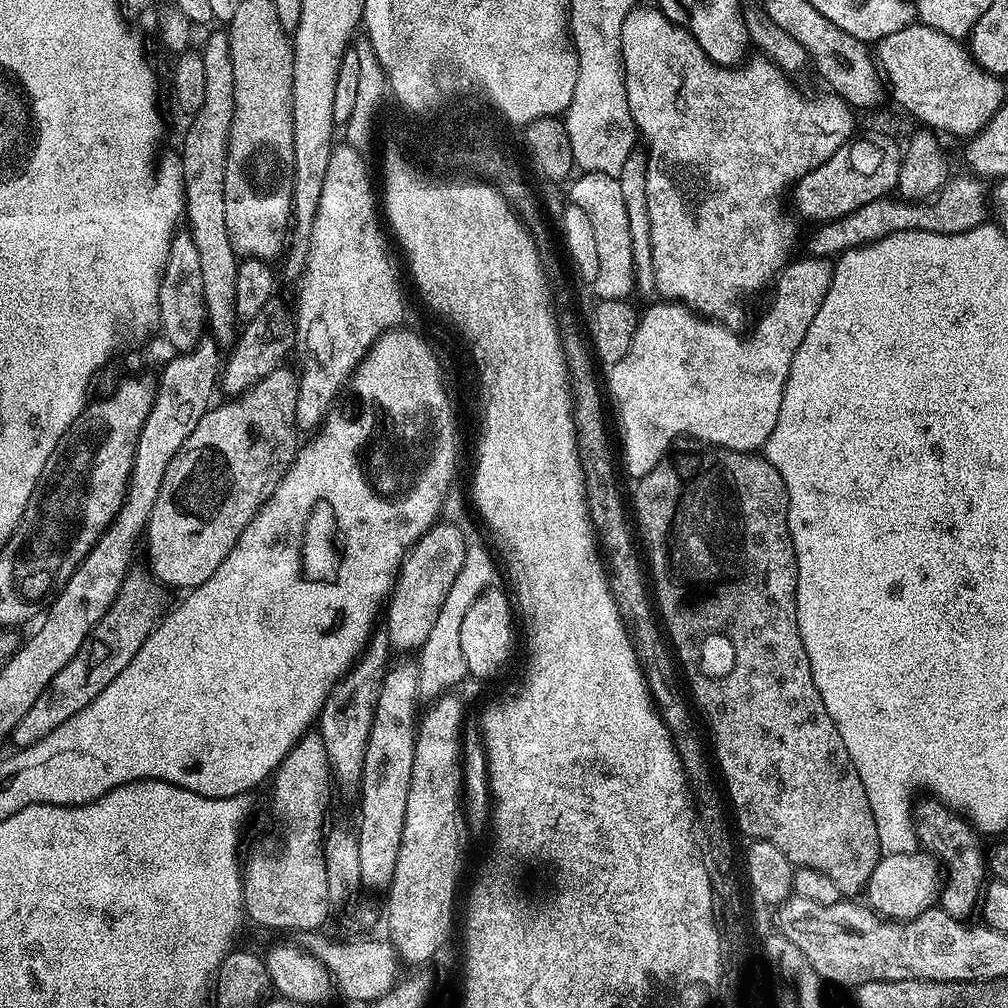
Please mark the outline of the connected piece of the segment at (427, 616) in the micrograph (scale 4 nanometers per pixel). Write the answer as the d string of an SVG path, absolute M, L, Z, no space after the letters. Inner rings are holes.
M437 521L420 536L408 555L405 556L401 564L400 573L396 577L396 584L392 589L386 604L386 631L392 644L400 651L418 650L424 644L426 638L430 636L430 629L434 626L438 613L442 610L442 605L446 602L446 596L450 592L450 587L454 584L454 578L458 576L458 571L462 568L465 550L468 545L468 538L465 538L464 531L459 525Z

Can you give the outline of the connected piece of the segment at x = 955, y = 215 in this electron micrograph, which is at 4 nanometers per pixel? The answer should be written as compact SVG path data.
M963 175L957 180L956 177L949 179L931 202L905 202L899 198L885 198L866 202L866 206L858 206L858 210L842 218L817 223L813 227L816 229L809 234L803 251L810 256L836 258L841 252L849 252L851 248L860 248L863 244L873 244L892 232L954 234L977 228L986 220L986 188L980 185L983 183L979 179Z

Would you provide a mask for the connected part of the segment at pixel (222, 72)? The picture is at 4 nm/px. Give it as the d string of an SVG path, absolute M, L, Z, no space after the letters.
M227 31L212 32L202 49L202 66L206 70L206 102L202 102L202 110L191 117L188 129L184 132L184 145L180 148L178 167L184 178L184 197L186 203L186 218L190 220L190 231L194 244L198 246L198 258L202 265L202 294L204 305L208 311L207 325L217 344L231 346L235 344L238 335L238 317L234 306L234 278L238 253L232 249L230 230L226 230L226 156L228 154L228 139L230 128L234 122L234 58L232 57L232 42Z

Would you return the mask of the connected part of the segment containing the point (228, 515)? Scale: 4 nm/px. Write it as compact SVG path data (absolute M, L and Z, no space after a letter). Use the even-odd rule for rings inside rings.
M288 366L278 367L239 400L224 402L228 404L221 408L209 407L198 426L194 426L180 453L170 466L166 466L166 478L162 478L162 490L158 490L158 502L154 502L148 523L146 541L148 560L152 563L151 575L161 585L169 584L183 590L202 586L232 551L257 511L278 490L298 451L296 407L299 389L299 375L293 369L291 372Z

